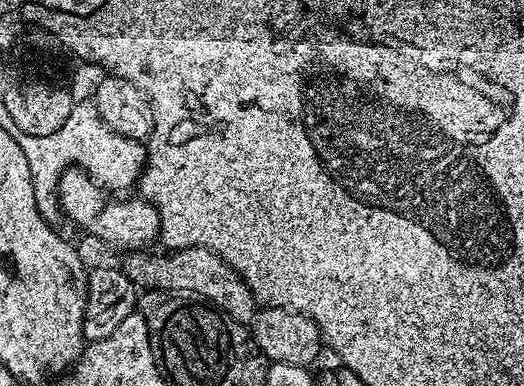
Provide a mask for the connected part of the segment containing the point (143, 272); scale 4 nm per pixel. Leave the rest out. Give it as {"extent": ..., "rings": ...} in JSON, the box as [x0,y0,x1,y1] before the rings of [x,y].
{"extent":[123,248,257,325],"rings":[[[177,248],[161,254],[133,252],[123,269],[136,287],[154,291],[178,292],[192,298],[200,298],[218,308],[224,316],[238,324],[250,325],[257,315],[257,301],[250,286],[224,262],[213,250],[208,248]]]}

